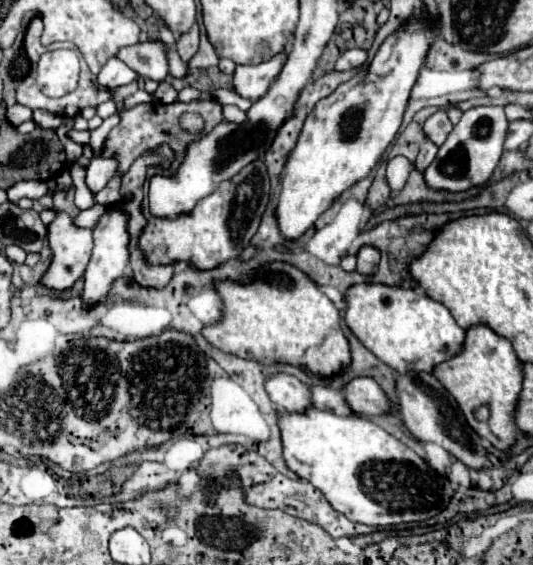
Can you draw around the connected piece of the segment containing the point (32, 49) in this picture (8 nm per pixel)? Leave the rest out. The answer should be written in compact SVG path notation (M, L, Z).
M35 18L31 24L29 24L29 30L25 34L25 50L27 50L27 56L31 58L33 64L37 64L39 56L43 54L43 50L47 50L39 38L41 38L41 32L43 32L43 22L39 18Z

